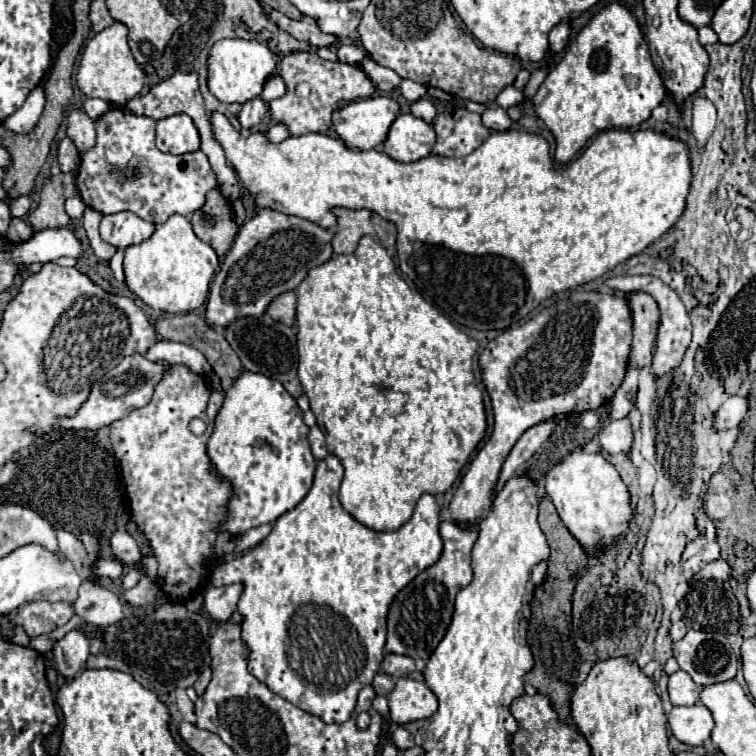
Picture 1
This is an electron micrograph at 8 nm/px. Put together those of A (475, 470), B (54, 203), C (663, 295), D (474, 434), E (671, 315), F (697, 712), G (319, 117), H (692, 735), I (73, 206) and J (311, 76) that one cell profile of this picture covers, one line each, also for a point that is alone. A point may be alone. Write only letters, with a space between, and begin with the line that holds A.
A
B
C E
D
F H
G J
I

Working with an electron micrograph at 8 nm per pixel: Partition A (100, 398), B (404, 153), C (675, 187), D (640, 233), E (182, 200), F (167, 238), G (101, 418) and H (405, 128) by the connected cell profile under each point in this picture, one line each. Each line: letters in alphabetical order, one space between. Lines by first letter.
A G
B H
C D
E
F

